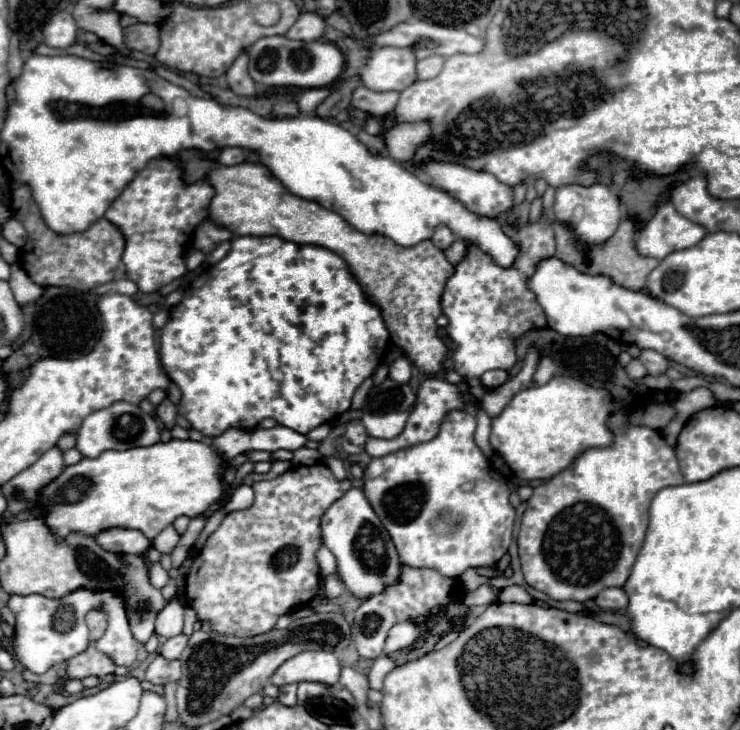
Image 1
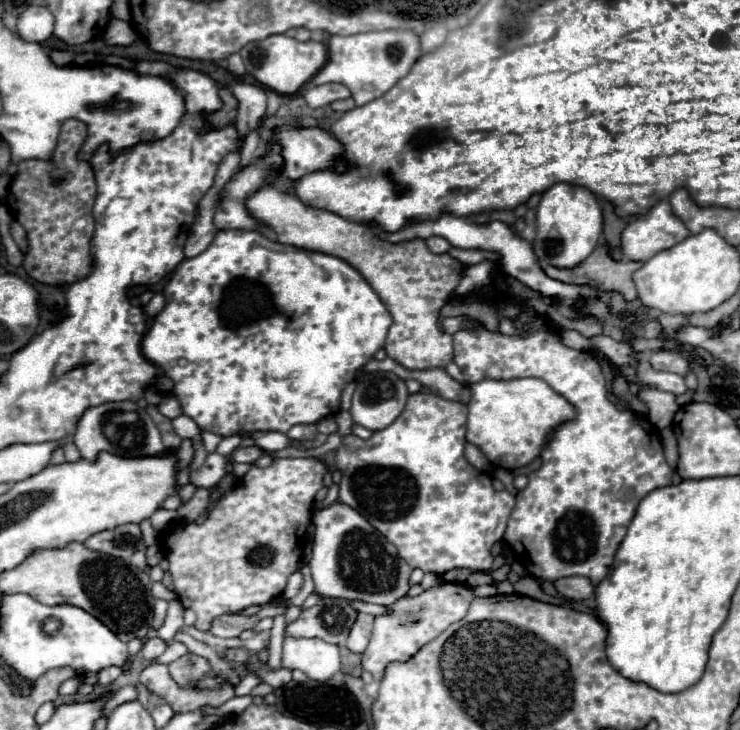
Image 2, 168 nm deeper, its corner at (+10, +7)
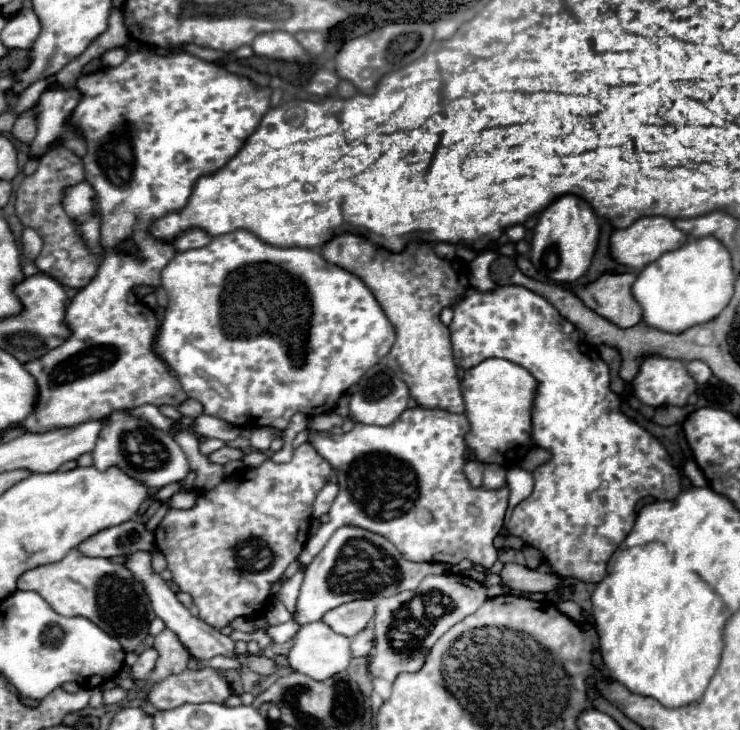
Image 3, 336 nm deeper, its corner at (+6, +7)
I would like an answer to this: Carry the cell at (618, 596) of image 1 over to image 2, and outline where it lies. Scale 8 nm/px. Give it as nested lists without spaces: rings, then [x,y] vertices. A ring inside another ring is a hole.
[[[568,576],[568,578],[558,578],[554,582],[554,588],[568,600],[586,600],[594,594],[594,586],[590,580],[582,576]]]

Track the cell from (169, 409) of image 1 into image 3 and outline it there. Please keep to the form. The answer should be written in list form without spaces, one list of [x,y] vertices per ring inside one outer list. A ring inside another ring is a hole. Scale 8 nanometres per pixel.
[[[184,400],[180,406],[178,406],[178,412],[182,416],[196,418],[202,414],[202,404],[198,404],[196,400]]]

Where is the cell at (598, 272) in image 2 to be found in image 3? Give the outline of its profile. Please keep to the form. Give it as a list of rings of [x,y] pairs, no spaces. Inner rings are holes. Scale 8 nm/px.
[[[602,274],[594,282],[584,286],[564,284],[568,290],[574,290],[576,296],[600,316],[612,320],[620,328],[630,328],[642,320],[642,308],[634,300],[630,286],[636,280],[636,274]]]

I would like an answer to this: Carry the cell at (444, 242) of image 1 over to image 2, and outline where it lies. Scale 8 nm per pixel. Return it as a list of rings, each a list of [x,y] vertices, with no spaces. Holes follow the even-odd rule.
[[[432,236],[426,240],[426,244],[428,244],[430,252],[434,252],[434,254],[446,254],[452,248],[452,244],[442,236]]]

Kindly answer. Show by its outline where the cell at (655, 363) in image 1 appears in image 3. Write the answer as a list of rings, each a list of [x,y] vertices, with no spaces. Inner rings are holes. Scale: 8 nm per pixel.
[[[700,360],[686,362],[686,370],[688,370],[688,374],[690,374],[698,384],[706,384],[706,382],[708,382],[708,378],[712,376],[710,368],[708,368],[704,362],[700,362]]]

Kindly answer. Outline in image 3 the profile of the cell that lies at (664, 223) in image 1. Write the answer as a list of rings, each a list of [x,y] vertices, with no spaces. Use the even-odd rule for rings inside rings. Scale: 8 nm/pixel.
[[[650,216],[650,218],[636,220],[628,228],[614,230],[614,234],[610,238],[610,252],[612,252],[612,258],[618,260],[620,264],[626,264],[630,268],[642,270],[646,264],[658,260],[658,256],[662,256],[664,252],[680,248],[682,246],[682,238],[684,238],[684,242],[688,240],[684,232],[680,232],[678,228],[674,228],[674,224],[672,224],[670,218],[666,218],[666,216],[654,216],[652,218]]]

